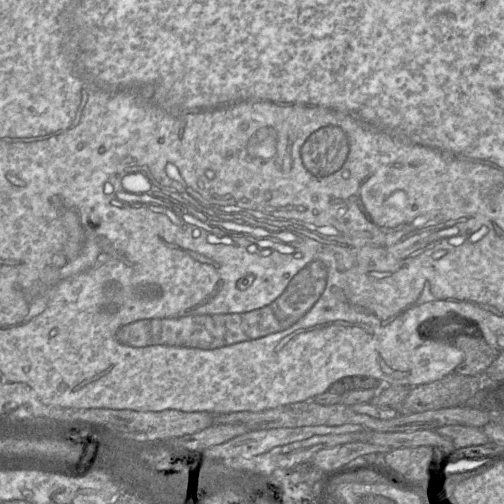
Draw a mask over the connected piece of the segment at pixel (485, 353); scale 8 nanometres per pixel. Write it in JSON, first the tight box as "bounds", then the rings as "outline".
{"bounds":[454,323,500,375],"outline":[[[468,323],[465,333],[455,335],[455,346],[464,352],[464,360],[454,373],[460,375],[480,375],[499,356],[500,351],[487,343],[479,331],[473,330]]]}

